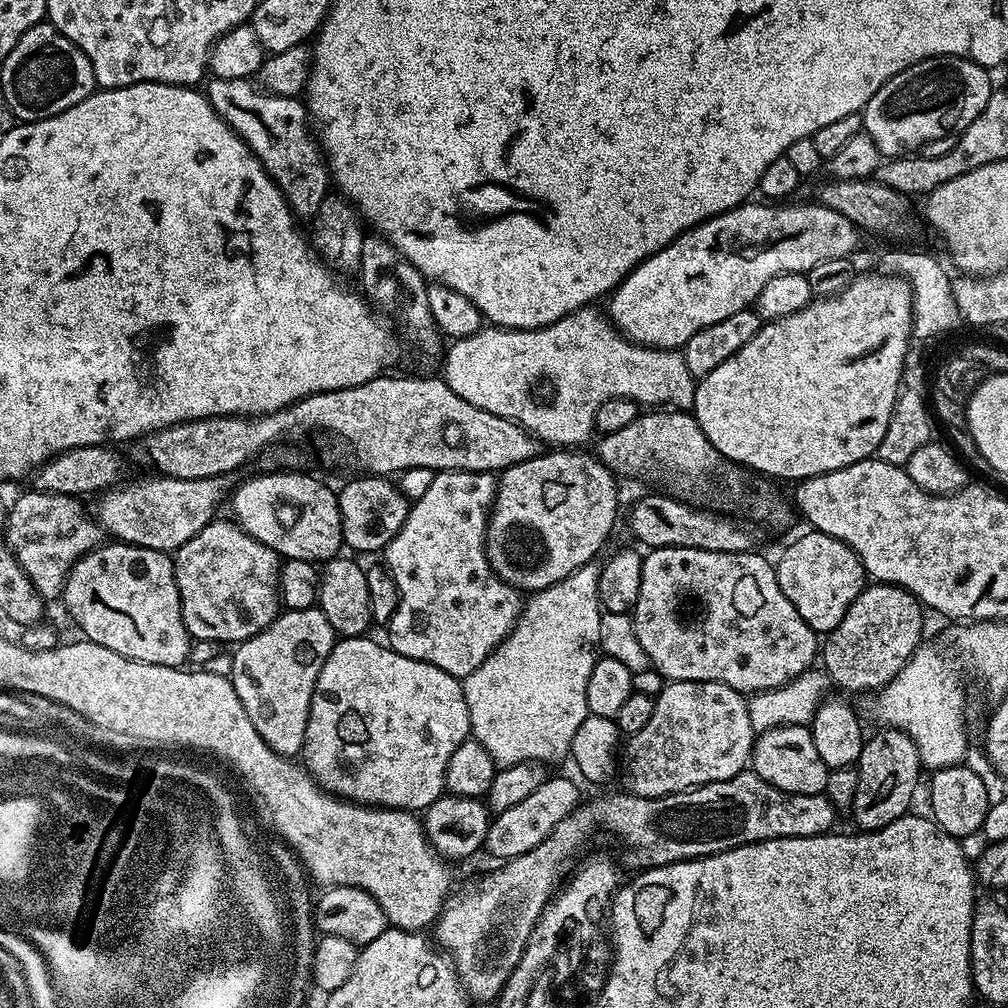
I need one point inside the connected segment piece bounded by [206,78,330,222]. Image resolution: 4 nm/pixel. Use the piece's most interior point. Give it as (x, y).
(277, 128)

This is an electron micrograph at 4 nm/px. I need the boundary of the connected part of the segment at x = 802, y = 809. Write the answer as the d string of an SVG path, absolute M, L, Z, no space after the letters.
M745 770L739 772L734 778L729 780L719 780L718 782L710 782L704 784L701 788L689 788L686 792L675 792L669 796L659 796L658 798L642 798L641 796L634 796L627 790L619 790L620 792L612 792L609 796L600 796L597 800L581 802L576 805L576 808L569 816L562 818L562 822L558 822L558 826L543 842L538 846L534 846L534 850L530 850L526 854L522 854L518 858L501 863L496 866L496 869L489 874L485 880L480 880L473 886L469 892L464 892L460 897L449 898L444 902L444 908L437 916L434 925L434 940L437 945L445 953L450 954L450 959L455 967L457 976L460 977L460 983L467 995L473 1001L476 1000L490 1000L492 1001L499 997L502 986L506 982L506 978L510 978L510 974L514 970L514 966L518 966L518 958L522 958L522 954L526 950L526 938L530 938L530 930L534 930L534 926L539 922L542 910L547 906L548 901L552 899L554 893L565 883L566 877L569 875L570 869L573 867L572 859L580 852L580 847L587 842L588 836L592 836L596 832L596 828L601 828L604 832L613 832L616 836L621 836L624 839L624 844L632 853L629 854L628 860L636 867L636 870L643 870L646 868L657 868L658 866L666 866L673 864L679 860L696 860L700 856L713 856L719 852L725 852L731 848L737 848L740 844L753 844L759 840L773 840L774 838L794 838L795 836L822 836L833 831L832 823L838 819L838 813L832 803L829 802L827 796L823 794L794 794L793 792L783 792L774 786L770 786L755 772Z

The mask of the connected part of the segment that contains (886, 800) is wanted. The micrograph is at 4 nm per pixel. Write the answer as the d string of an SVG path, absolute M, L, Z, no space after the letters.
M887 726L881 727L881 732L876 732L867 737L864 742L864 749L858 763L855 765L858 774L858 794L854 794L854 802L850 813L851 819L856 819L856 828L873 832L882 826L890 826L898 818L909 815L912 799L916 796L916 787L920 784L920 772L922 765L920 755L916 749L916 743L904 732Z

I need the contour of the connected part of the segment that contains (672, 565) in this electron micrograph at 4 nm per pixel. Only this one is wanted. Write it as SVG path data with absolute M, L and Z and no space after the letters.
M654 548L651 549L642 559L642 586L638 590L638 598L636 599L636 607L632 609L630 615L632 617L633 629L637 632L638 642L642 644L642 649L646 650L649 655L651 667L655 668L665 681L671 682L674 680L709 680L710 682L722 682L726 686L736 688L745 694L753 692L765 692L771 688L782 686L786 682L790 682L794 678L798 678L798 674L809 671L813 667L812 664L818 660L818 634L810 626L806 626L806 622L802 622L802 614L798 614L798 610L794 610L794 606L790 602L790 598L786 598L786 594L782 594L782 586L778 586L778 578L776 577L776 569L764 556L759 556L759 551L751 552L711 552L710 550L694 550L693 548Z

